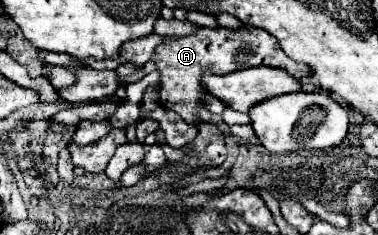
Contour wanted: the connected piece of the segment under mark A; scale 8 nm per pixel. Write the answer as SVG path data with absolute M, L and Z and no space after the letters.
M218 26L218 28L198 28L196 34L188 34L188 36L166 36L166 40L160 46L156 46L152 60L162 80L160 104L180 114L182 120L188 124L194 124L198 110L202 110L200 96L204 96L206 90L202 88L200 80L204 72L230 74L234 70L262 66L262 62L276 62L276 68L284 68L292 76L306 74L312 70L308 64L294 62L292 58L288 58L280 50L276 38L260 28L234 32L234 30Z

